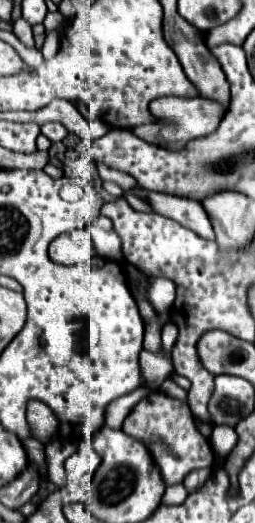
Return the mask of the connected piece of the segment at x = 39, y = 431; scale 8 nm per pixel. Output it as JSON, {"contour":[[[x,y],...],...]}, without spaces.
{"contour":[[[29,401],[27,405],[27,419],[33,427],[33,435],[41,439],[41,443],[49,443],[57,431],[57,419],[53,419],[53,411],[43,407],[39,401]]]}

